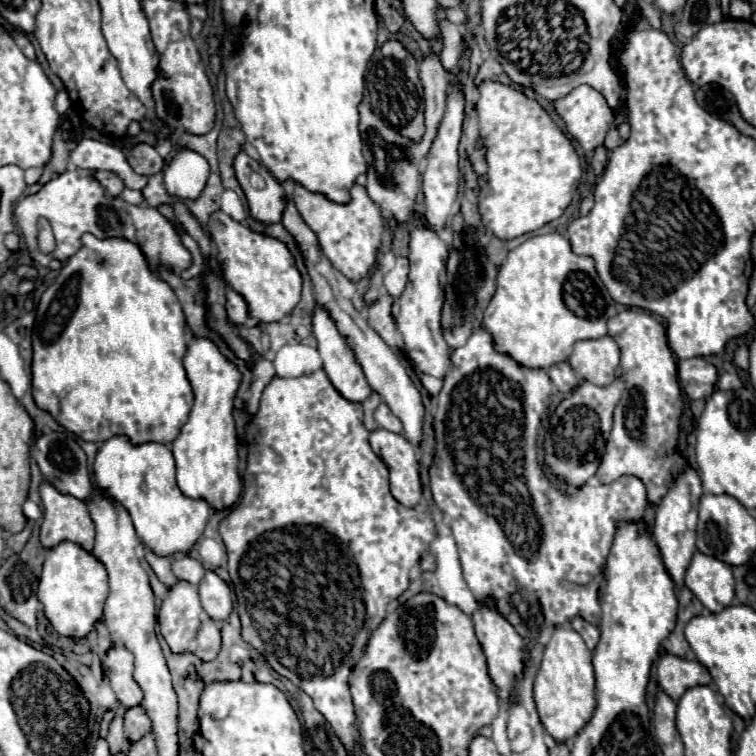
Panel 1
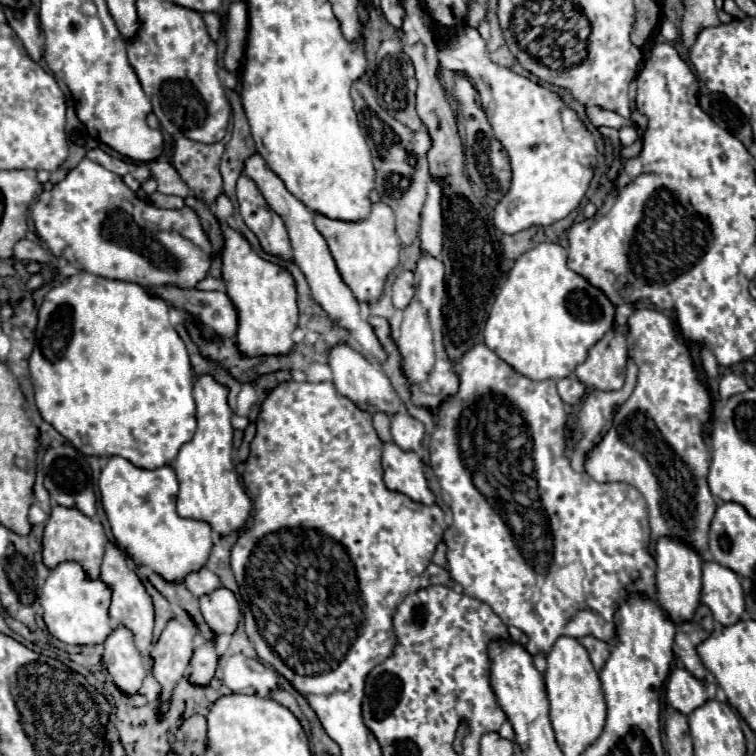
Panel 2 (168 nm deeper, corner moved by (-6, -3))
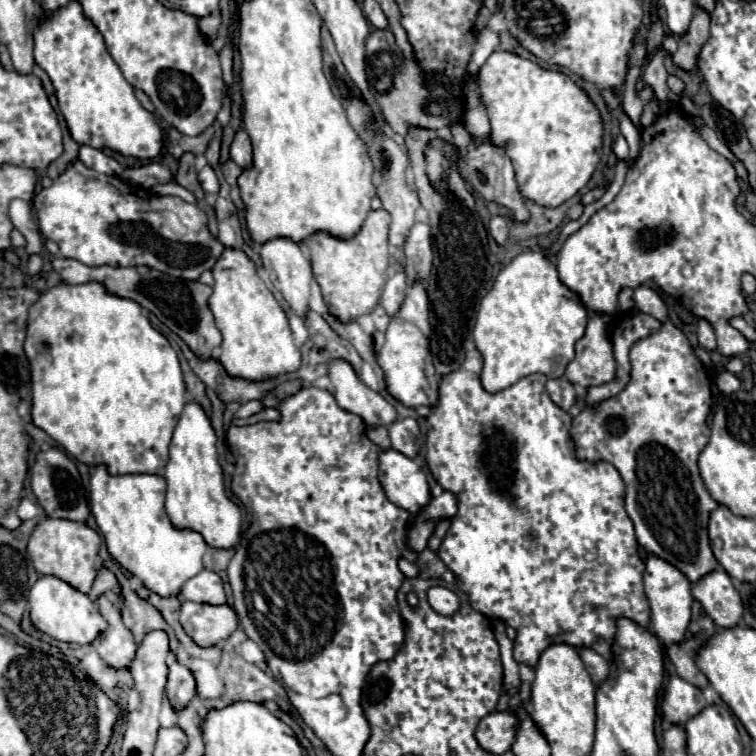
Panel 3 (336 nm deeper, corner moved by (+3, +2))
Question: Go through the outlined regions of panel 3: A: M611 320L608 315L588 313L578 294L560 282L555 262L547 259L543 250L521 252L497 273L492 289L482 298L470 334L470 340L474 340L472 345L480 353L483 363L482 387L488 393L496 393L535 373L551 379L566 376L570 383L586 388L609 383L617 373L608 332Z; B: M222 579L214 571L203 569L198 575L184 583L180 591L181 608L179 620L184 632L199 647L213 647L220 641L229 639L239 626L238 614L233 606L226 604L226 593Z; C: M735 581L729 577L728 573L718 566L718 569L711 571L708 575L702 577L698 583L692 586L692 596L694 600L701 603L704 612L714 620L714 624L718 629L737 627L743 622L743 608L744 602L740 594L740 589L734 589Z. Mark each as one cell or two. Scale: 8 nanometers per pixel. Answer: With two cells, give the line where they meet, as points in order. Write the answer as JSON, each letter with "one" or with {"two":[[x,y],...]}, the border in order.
{"A":{"two":[[589,314],[583,333],[574,343],[574,355],[567,363],[564,375]]},"B":{"two":[[182,601],[186,599],[215,605],[225,604]]},"C":"one"}

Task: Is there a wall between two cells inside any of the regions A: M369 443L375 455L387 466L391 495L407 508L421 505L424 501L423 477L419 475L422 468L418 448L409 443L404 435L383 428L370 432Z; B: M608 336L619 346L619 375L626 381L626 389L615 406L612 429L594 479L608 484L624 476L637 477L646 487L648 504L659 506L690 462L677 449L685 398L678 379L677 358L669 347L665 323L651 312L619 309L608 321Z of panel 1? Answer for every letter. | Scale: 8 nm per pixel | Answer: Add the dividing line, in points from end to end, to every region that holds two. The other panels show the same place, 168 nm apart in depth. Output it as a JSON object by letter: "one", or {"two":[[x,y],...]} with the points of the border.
{"A":"one","B":"one"}

